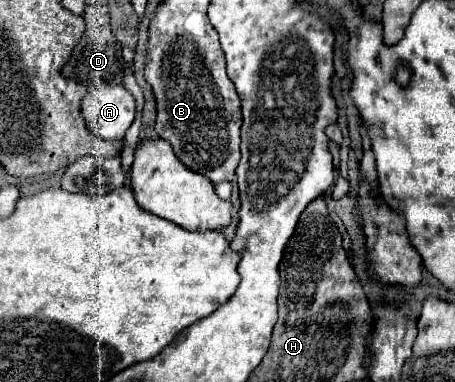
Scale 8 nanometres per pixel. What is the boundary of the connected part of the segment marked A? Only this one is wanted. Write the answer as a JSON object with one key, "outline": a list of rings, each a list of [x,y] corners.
{"outline":[[[100,84],[82,98],[82,116],[102,140],[122,140],[136,120],[136,100],[124,86]]]}

